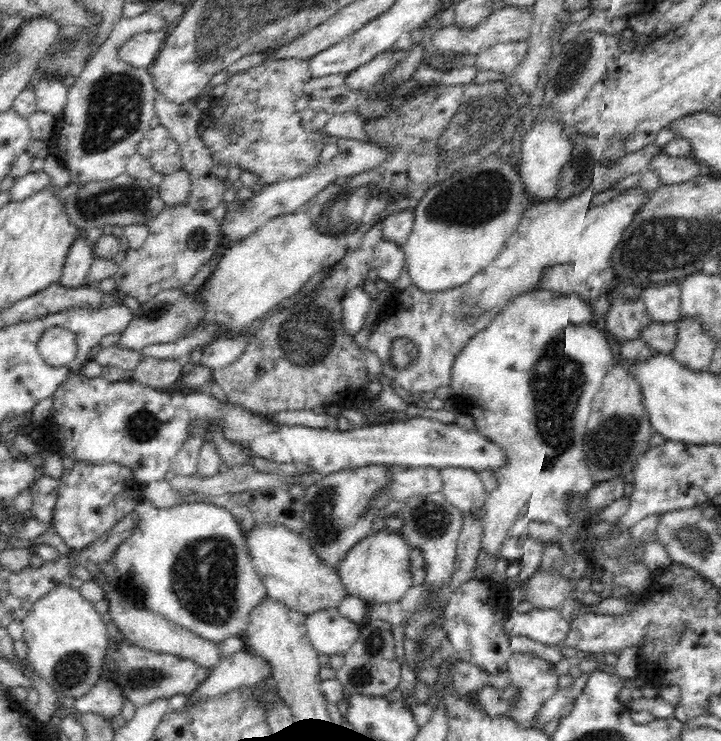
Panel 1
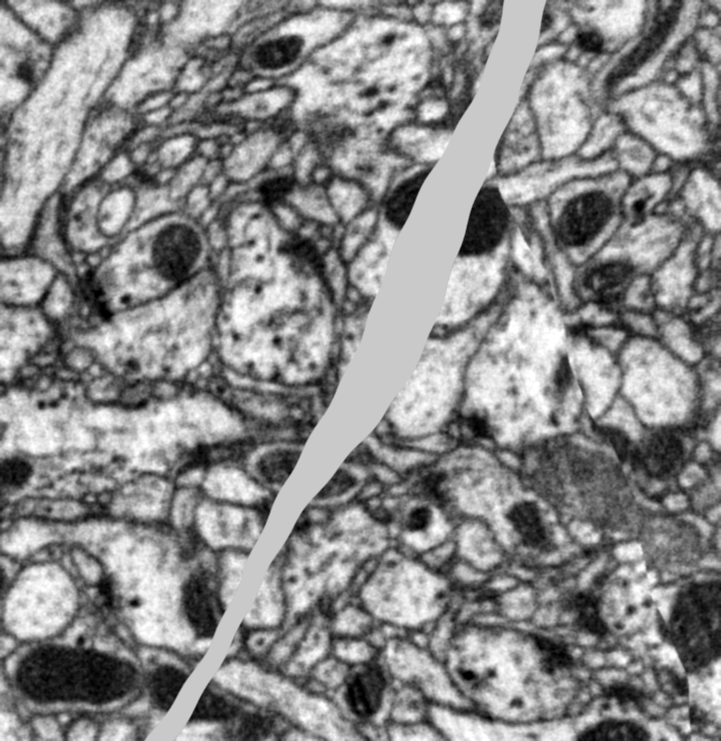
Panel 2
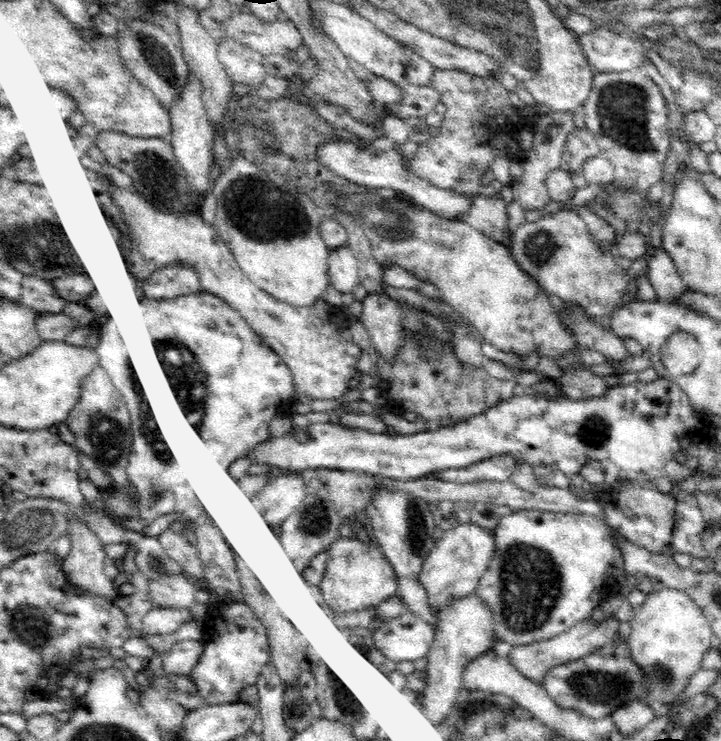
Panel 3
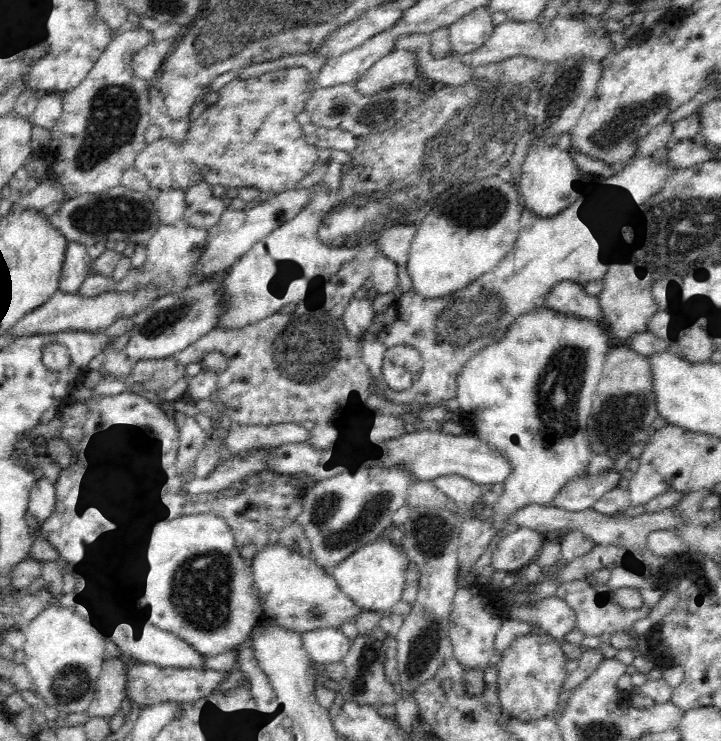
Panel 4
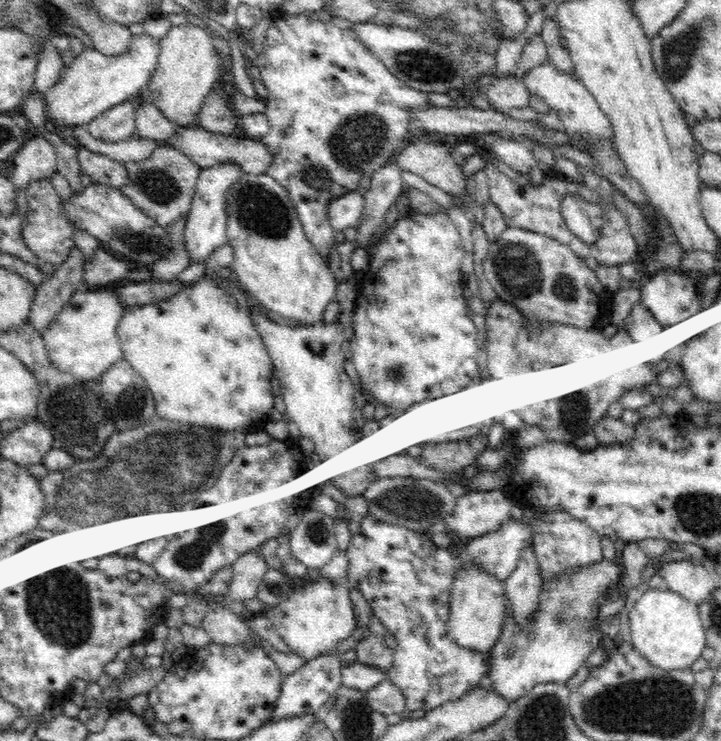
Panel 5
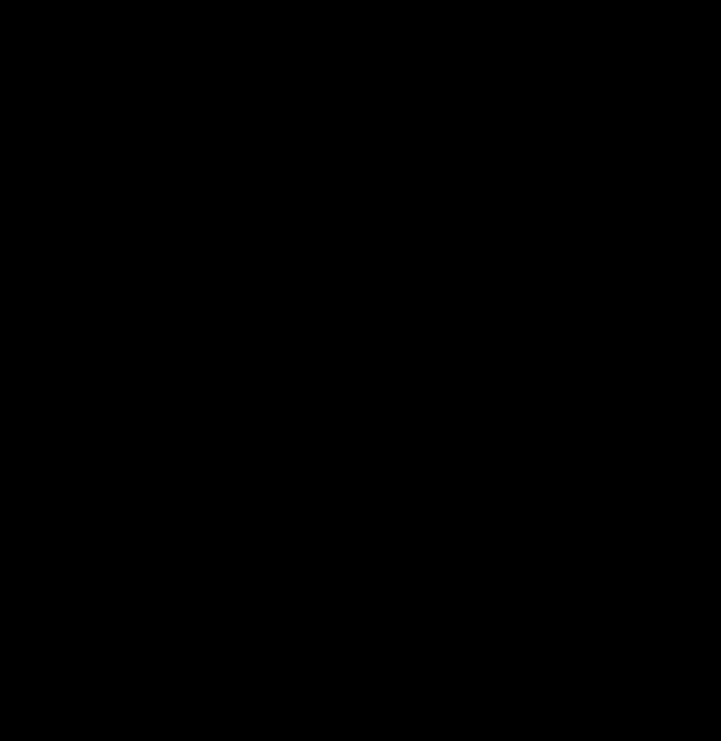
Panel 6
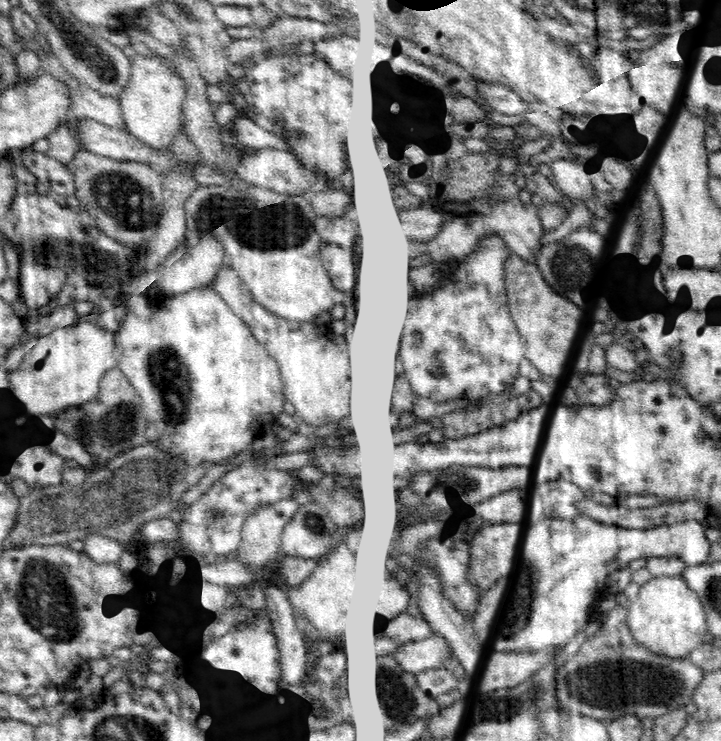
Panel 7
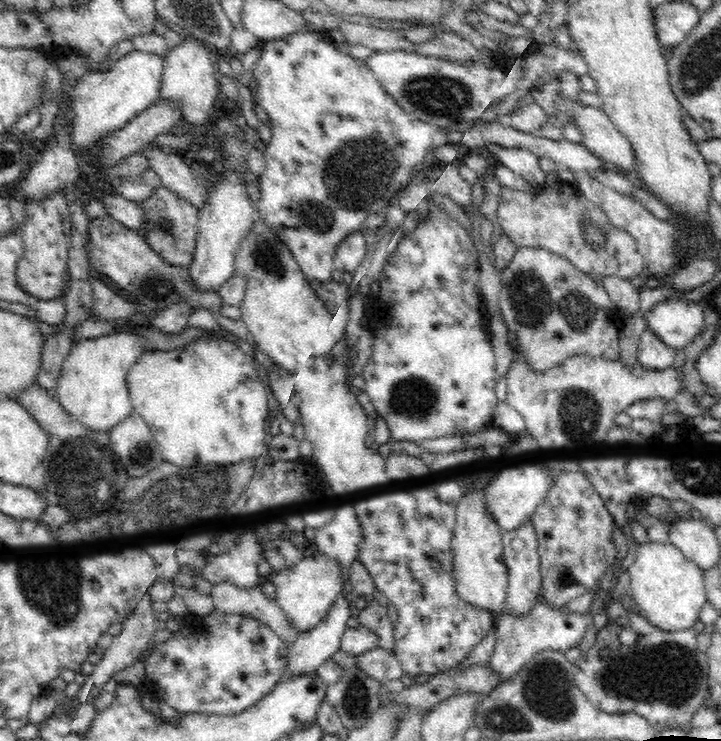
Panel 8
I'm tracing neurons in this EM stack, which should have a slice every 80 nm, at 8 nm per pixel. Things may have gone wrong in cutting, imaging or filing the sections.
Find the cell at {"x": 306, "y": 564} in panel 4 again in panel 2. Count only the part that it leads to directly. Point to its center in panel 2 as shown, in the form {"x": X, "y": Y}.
{"x": 217, "y": 526}

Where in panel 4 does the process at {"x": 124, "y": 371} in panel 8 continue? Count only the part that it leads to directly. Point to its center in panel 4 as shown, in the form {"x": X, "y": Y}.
{"x": 711, "y": 399}

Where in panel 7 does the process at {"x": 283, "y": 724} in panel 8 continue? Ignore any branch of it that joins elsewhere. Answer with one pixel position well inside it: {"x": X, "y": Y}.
{"x": 133, "y": 739}

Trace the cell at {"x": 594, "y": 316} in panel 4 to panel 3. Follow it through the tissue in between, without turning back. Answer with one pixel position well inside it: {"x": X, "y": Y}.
{"x": 170, "y": 281}

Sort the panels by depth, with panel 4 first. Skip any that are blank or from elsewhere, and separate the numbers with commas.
4, 1, 3, 7, 2, 5, 8

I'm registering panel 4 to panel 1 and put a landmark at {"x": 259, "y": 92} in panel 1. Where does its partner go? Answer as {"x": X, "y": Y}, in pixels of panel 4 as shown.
{"x": 257, "y": 105}

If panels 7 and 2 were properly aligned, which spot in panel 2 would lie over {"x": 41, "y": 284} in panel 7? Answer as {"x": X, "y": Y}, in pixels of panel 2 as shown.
{"x": 667, "y": 295}

